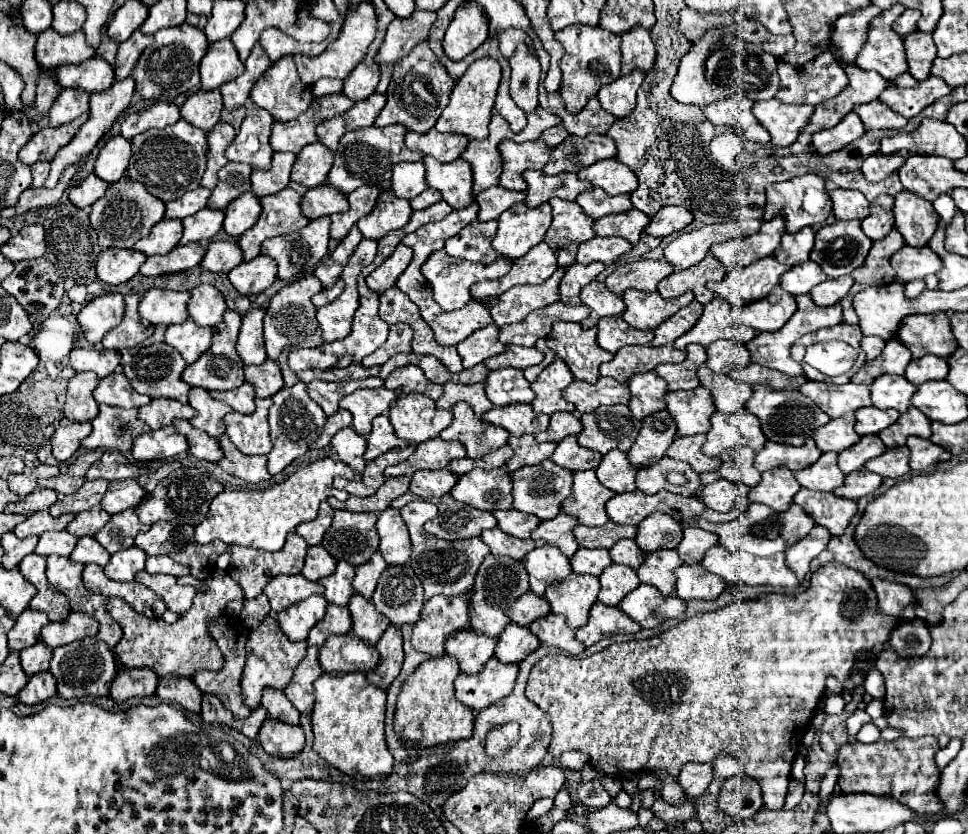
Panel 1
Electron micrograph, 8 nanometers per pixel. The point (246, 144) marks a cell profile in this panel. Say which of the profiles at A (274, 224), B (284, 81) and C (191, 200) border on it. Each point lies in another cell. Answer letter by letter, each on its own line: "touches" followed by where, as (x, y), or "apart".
A: apart
B: touches (264, 110)
C: apart

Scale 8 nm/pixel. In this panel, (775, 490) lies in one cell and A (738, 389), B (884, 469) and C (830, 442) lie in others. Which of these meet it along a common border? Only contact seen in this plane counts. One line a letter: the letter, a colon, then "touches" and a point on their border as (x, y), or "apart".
A: apart
B: apart
C: apart

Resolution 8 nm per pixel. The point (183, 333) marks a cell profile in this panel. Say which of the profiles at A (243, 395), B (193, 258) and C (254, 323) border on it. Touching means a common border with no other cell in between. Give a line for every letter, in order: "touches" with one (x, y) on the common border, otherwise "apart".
A: apart
B: apart
C: apart

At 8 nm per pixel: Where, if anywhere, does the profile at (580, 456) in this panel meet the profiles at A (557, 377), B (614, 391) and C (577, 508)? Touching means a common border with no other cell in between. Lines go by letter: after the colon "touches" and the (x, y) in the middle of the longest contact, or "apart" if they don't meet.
A: apart
B: apart
C: touches (583, 470)

